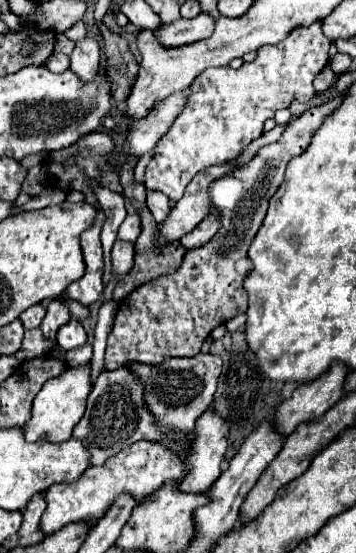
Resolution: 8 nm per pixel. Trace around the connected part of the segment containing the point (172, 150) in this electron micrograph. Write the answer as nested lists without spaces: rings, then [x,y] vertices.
[[[323,19],[311,27],[293,29],[281,43],[263,45],[257,59],[239,69],[205,69],[189,87],[189,99],[169,131],[157,141],[145,171],[145,189],[161,191],[171,201],[185,195],[191,179],[205,167],[235,161],[241,151],[263,133],[263,123],[291,101],[309,101],[315,95],[313,79],[329,63],[331,39],[323,33]]]

